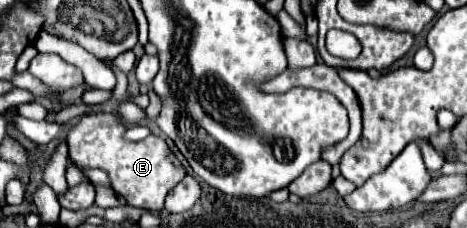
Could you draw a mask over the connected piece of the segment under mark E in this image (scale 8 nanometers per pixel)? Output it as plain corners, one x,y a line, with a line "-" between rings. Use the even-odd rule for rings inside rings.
98,112
98,114
82,116
80,122
68,130
70,160
74,160
78,166
104,170
114,190
122,194
130,206
146,208
152,212
162,210
166,194
178,182
182,182
182,178
186,176
186,168
176,166
172,162
172,150
162,138
150,134
142,142
126,142
122,138
124,132
126,126
114,114

